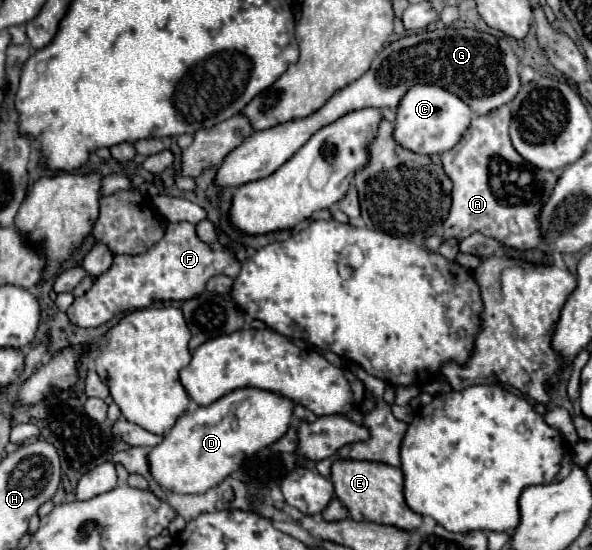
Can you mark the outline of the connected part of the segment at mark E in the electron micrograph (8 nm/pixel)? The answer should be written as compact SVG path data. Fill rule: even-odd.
M338 460L332 464L334 492L344 502L352 520L366 520L384 526L396 526L404 532L414 532L422 526L422 516L412 512L404 502L404 476L400 468L380 462Z

